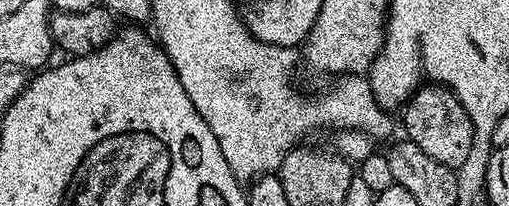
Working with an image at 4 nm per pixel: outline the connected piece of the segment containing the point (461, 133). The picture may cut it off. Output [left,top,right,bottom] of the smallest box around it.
[402,83,474,170]

